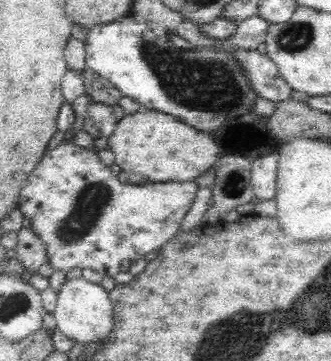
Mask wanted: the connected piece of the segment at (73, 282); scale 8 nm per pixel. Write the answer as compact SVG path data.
M83 274L65 280L59 288L55 320L57 320L57 330L75 338L77 342L85 342L85 344L91 344L95 340L103 342L103 338L109 334L115 322L115 306L111 302L109 290L105 290L103 284L89 282Z

